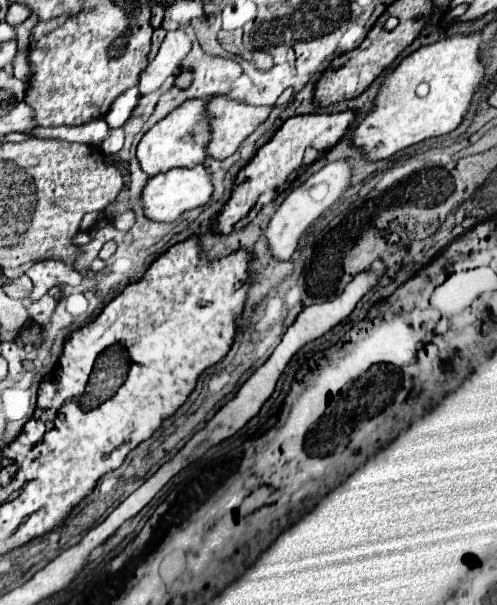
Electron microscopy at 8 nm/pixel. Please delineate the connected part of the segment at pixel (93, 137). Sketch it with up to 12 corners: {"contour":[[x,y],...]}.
{"contour":[[105,119],[81,127],[45,129],[29,125],[27,137],[67,139],[99,147],[109,127]]}

